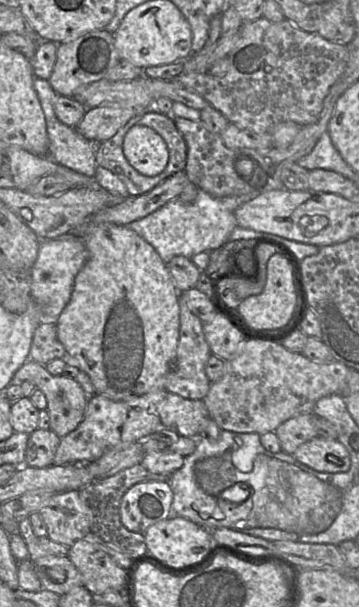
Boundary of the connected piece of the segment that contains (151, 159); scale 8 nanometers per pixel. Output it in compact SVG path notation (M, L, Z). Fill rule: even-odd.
M138 124L125 134L123 153L131 166L145 176L160 174L169 159L164 139L154 129Z

